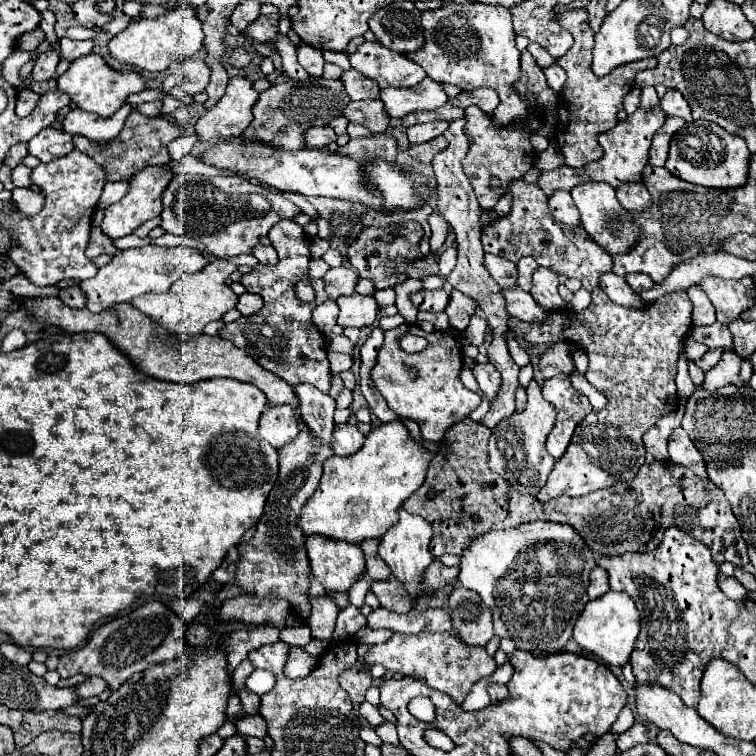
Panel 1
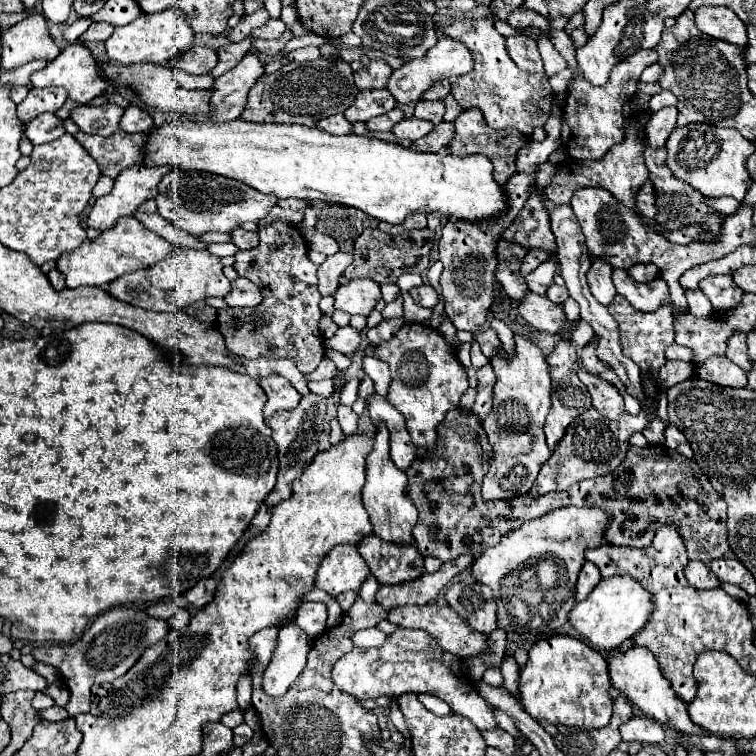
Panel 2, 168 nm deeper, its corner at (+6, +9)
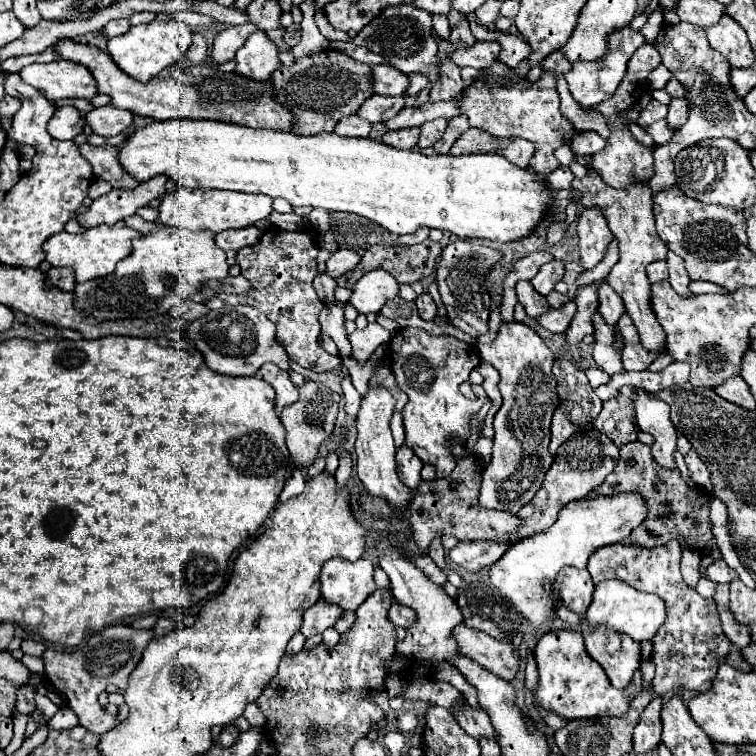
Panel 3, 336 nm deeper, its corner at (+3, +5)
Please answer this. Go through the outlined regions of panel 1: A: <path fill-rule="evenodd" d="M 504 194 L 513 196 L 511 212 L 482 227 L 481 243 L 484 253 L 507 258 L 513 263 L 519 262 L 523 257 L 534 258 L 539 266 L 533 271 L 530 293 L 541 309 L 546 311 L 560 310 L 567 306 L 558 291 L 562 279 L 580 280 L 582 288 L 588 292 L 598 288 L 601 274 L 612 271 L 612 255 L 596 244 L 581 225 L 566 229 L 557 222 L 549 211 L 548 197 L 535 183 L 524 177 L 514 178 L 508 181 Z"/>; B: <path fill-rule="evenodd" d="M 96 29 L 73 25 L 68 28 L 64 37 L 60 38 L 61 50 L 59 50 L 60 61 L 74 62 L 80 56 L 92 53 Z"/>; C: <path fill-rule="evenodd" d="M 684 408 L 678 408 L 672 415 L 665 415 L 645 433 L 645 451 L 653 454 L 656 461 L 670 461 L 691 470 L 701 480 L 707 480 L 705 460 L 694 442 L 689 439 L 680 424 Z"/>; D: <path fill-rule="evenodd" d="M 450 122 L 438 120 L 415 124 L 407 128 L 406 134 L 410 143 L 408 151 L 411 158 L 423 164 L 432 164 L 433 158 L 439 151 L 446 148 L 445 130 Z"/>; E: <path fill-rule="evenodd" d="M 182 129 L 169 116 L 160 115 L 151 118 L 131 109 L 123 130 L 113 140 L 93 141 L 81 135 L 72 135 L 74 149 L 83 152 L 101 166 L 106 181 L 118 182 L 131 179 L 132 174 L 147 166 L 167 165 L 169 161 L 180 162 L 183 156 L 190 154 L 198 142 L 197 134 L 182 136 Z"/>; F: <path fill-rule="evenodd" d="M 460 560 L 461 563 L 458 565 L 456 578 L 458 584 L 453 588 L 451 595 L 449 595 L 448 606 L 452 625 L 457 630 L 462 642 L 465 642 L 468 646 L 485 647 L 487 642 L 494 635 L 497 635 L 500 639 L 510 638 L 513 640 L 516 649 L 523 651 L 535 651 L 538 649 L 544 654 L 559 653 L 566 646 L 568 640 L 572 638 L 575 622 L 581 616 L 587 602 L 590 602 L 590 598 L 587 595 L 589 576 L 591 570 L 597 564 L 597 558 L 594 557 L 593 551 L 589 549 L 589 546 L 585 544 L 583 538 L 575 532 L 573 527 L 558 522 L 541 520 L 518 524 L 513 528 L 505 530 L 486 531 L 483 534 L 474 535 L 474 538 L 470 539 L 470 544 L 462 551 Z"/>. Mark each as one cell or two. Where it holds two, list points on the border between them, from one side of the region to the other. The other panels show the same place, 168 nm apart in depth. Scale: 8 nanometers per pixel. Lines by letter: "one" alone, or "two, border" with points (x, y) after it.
A: two, border (539, 266), (548, 267), (561, 279)
B: two, border (64, 37), (75, 40), (91, 39)
C: two, border (679, 426), (667, 438), (668, 460)
D: two, border (441, 136), (438, 135), (421, 143), (410, 144)
E: two, border (181, 136), (177, 137), (167, 147), (170, 160)
F: two, border (457, 584), (471, 589), (488, 608), (493, 618), (494, 634)

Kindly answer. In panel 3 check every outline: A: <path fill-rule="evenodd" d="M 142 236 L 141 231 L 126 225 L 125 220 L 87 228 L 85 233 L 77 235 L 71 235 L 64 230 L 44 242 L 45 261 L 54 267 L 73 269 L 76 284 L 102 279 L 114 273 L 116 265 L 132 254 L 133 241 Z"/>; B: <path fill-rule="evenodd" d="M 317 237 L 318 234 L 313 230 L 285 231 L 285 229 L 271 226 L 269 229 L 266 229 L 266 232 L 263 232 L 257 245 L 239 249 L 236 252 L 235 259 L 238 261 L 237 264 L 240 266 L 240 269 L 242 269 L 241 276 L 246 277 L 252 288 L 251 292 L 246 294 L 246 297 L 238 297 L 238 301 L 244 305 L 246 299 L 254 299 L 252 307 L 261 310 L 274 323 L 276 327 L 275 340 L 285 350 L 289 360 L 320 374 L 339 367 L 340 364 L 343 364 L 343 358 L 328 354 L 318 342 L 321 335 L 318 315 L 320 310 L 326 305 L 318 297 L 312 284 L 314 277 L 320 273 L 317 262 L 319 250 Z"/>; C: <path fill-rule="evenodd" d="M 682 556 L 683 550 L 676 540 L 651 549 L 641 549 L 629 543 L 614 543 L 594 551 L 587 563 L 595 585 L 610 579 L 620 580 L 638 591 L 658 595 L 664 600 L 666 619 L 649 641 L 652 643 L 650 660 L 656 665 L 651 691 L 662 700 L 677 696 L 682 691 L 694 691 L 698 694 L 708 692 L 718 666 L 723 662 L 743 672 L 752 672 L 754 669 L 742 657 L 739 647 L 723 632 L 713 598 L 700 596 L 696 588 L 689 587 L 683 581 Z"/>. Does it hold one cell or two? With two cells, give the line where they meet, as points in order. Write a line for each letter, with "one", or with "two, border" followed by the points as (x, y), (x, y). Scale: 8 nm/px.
A: one
B: one
C: one

